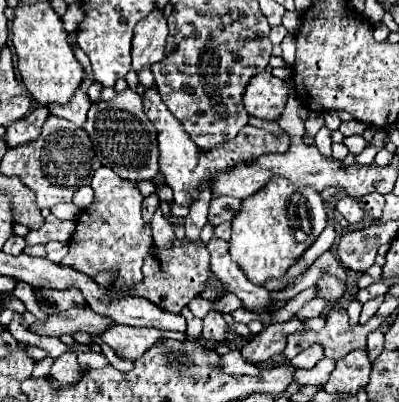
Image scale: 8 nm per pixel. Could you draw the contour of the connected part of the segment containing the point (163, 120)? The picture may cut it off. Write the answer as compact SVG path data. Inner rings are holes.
M156 89L146 91L144 95L144 113L158 129L158 149L160 149L160 171L166 179L166 183L174 191L174 203L190 207L196 201L196 195L200 195L200 183L212 185L216 181L216 175L220 171L232 171L236 163L246 163L252 159L258 159L266 153L286 153L290 147L290 135L288 133L270 133L264 129L256 129L252 125L244 125L236 139L230 139L228 143L222 143L220 147L214 147L212 151L200 151L196 143L192 143L190 135L184 131L182 123L164 107L164 101L160 99Z

